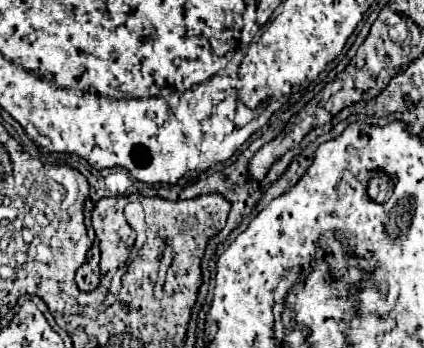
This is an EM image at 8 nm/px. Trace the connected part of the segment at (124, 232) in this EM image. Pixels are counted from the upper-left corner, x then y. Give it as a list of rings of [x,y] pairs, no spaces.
[[[127,196],[118,198],[102,198],[92,210],[92,226],[100,240],[100,286],[98,290],[106,290],[114,272],[126,262],[132,246],[134,246],[134,230],[122,214],[122,208],[128,202]]]

